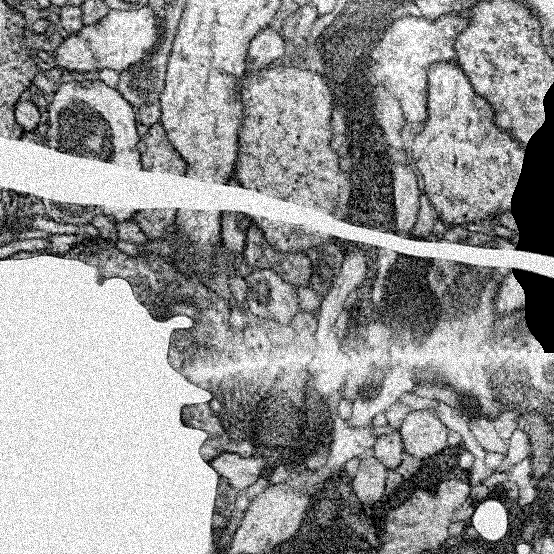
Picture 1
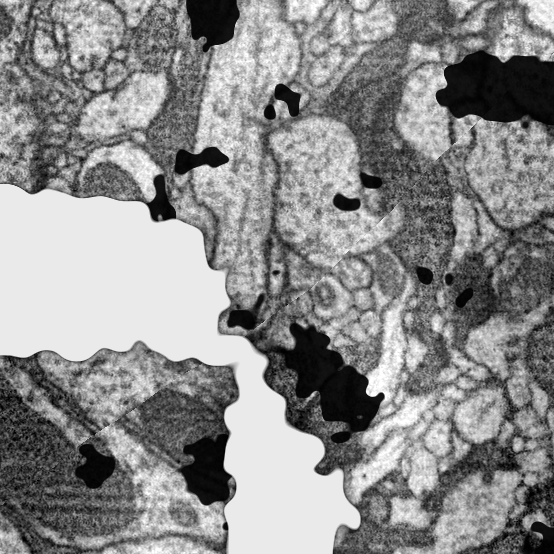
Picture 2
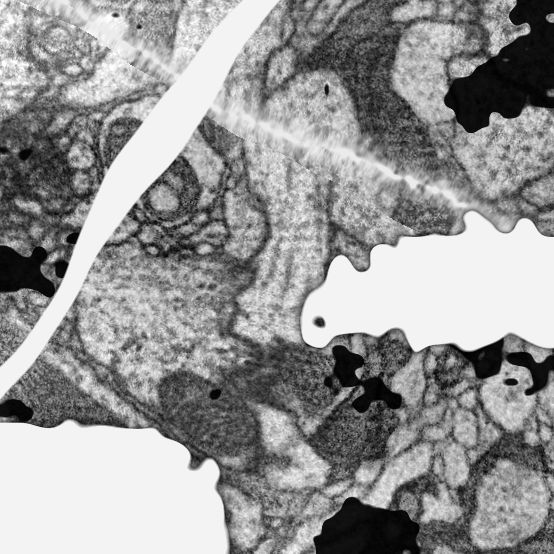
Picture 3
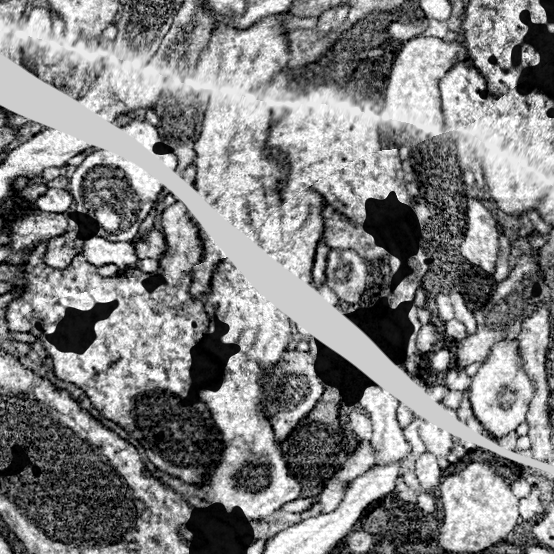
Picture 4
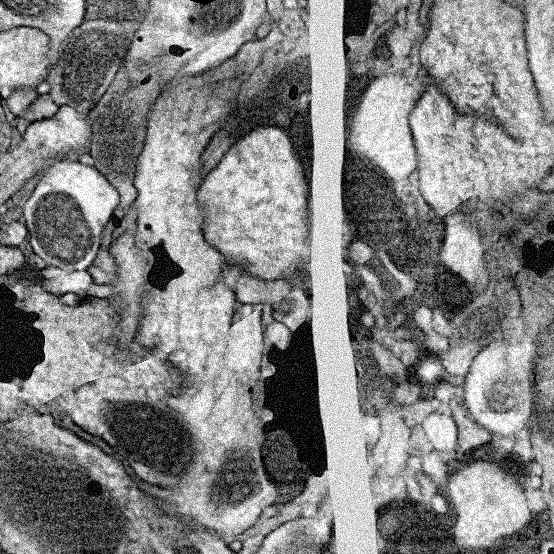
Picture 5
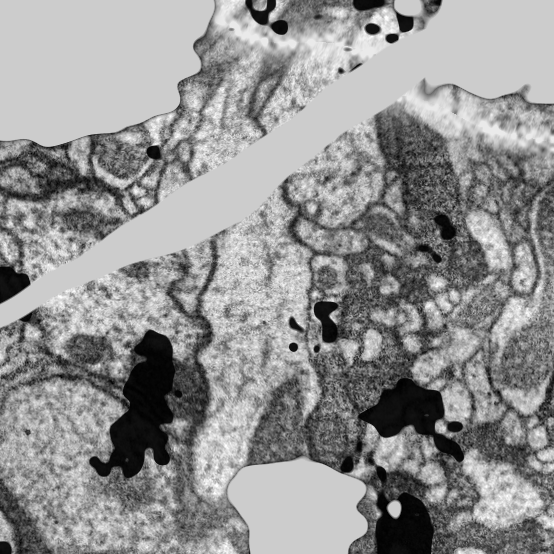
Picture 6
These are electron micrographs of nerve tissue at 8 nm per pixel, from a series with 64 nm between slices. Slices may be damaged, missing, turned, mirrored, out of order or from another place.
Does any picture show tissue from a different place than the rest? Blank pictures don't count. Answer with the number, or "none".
none

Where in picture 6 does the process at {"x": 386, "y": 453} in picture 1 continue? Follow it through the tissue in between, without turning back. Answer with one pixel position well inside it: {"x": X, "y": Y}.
{"x": 454, "y": 404}

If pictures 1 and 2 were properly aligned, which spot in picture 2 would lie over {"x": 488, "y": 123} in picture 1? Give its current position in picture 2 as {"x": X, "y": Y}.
{"x": 539, "y": 139}

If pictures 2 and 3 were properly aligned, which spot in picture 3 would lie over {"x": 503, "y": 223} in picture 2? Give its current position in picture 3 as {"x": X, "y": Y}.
{"x": 490, "y": 200}

